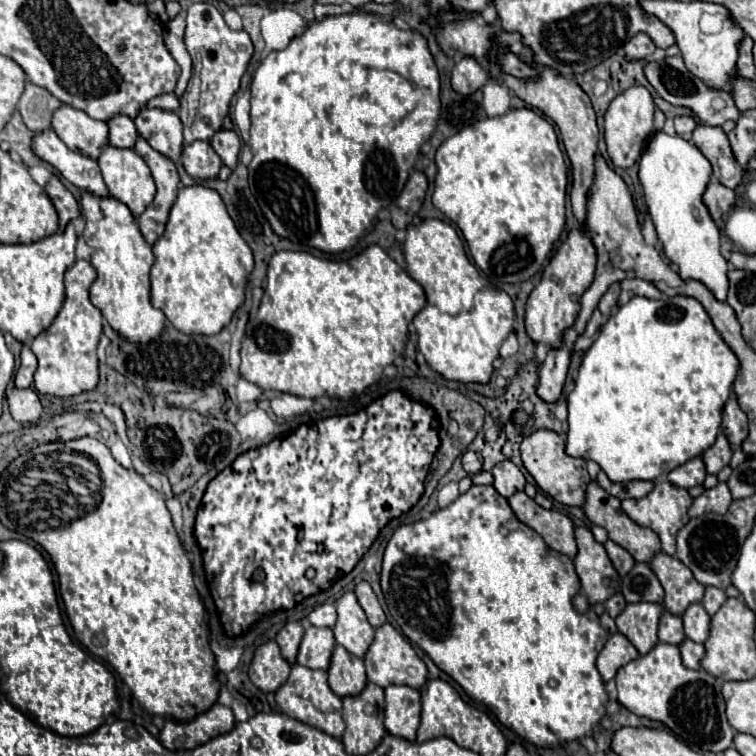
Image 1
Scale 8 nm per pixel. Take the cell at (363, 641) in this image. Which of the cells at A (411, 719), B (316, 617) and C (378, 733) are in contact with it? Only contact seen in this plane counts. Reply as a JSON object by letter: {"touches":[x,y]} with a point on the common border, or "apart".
{"A":"apart","B":{"touches":[336,614]},"C":"apart"}

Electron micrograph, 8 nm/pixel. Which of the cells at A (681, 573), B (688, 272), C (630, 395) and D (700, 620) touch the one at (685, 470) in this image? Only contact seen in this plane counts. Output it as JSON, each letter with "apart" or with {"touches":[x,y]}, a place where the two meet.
{"A":"apart","B":"apart","C":{"touches":[682,464]},"D":"apart"}

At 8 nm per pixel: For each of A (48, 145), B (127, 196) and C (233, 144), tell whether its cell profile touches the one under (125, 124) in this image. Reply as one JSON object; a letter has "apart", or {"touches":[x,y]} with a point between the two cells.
{"A":"apart","B":{"touches":[120,147]},"C":"apart"}

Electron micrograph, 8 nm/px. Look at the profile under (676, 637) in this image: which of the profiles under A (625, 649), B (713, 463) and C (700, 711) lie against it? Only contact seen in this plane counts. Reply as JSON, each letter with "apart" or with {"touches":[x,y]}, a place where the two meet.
{"A":"apart","B":"apart","C":{"touches":[667,643]}}

